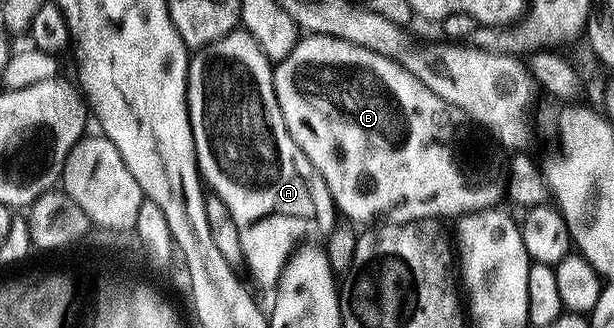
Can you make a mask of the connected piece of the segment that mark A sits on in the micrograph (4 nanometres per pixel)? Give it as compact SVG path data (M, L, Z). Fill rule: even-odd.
M243 29L231 31L226 37L214 41L210 45L199 48L189 58L188 61L188 116L192 126L192 136L194 137L194 149L196 150L196 165L200 168L203 182L210 188L211 194L221 199L229 210L229 216L233 219L234 225L238 229L238 239L241 242L241 253L247 267L249 266L253 273L260 279L265 279L269 285L275 284L280 278L280 272L283 270L289 255L296 250L303 235L308 235L317 227L321 233L327 233L336 226L338 222L338 212L336 204L332 202L332 195L328 192L328 186L324 178L314 169L314 165L298 149L294 137L290 137L290 129L286 129L286 121L282 117L282 109L278 105L278 97L274 89L272 80L273 64L262 53L262 49L256 44L255 39Z

